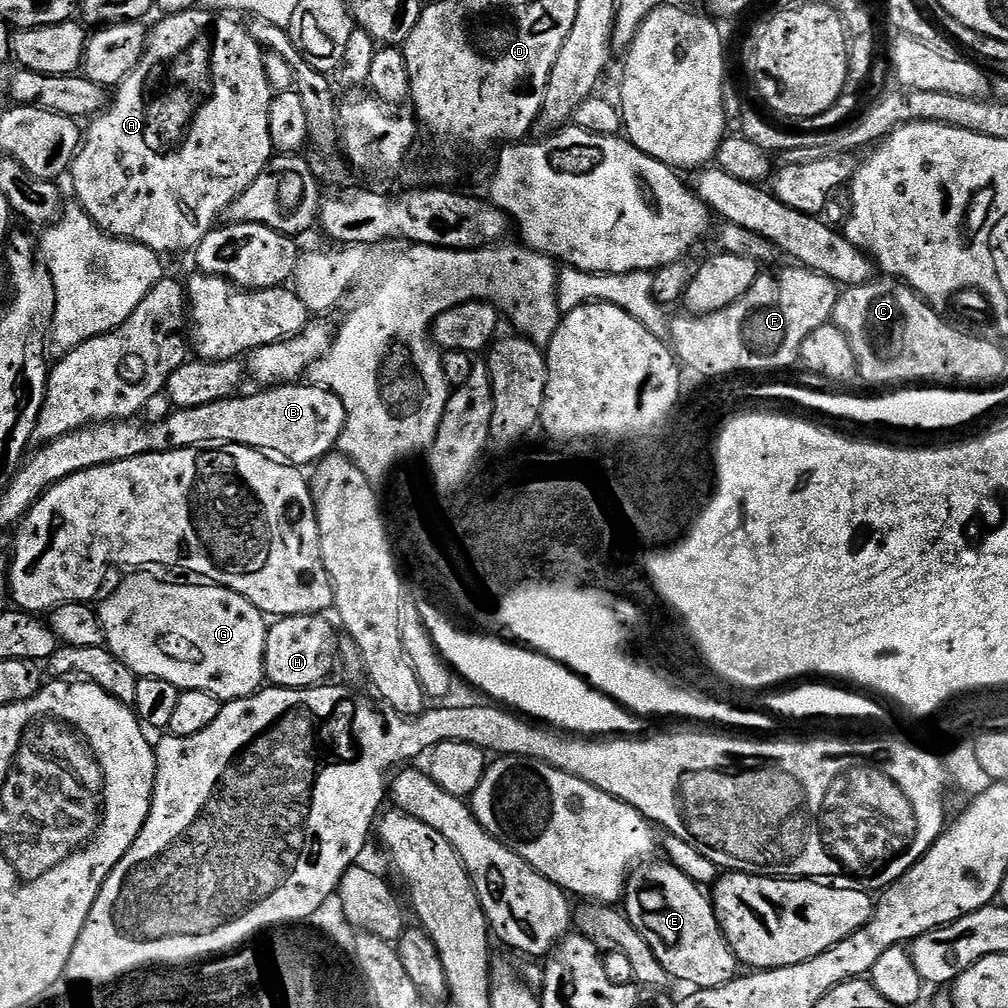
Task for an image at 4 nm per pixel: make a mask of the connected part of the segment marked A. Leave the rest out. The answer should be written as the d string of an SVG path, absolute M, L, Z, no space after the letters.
M191 10L165 15L162 20L164 21L156 29L153 27L149 31L148 45L144 47L138 66L134 66L132 73L114 89L114 95L104 111L91 117L89 124L92 125L83 133L80 149L72 159L70 177L72 176L72 188L80 199L77 200L79 207L84 209L86 215L103 232L107 232L109 236L119 236L122 240L136 240L150 250L167 254L184 252L187 248L188 251L195 249L196 245L202 242L202 238L206 238L206 234L217 227L216 218L219 214L221 216L227 211L229 205L248 189L250 182L254 182L254 178L262 174L262 170L272 159L274 149L270 142L268 115L274 93L264 70L264 52L247 27L243 23L235 24L231 15Z

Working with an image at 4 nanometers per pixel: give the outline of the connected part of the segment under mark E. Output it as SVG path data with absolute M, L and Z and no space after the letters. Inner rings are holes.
M652 864L635 867L625 879L622 906L631 926L636 928L671 979L686 982L696 990L717 988L735 979L740 963L717 922L711 899L672 864Z

